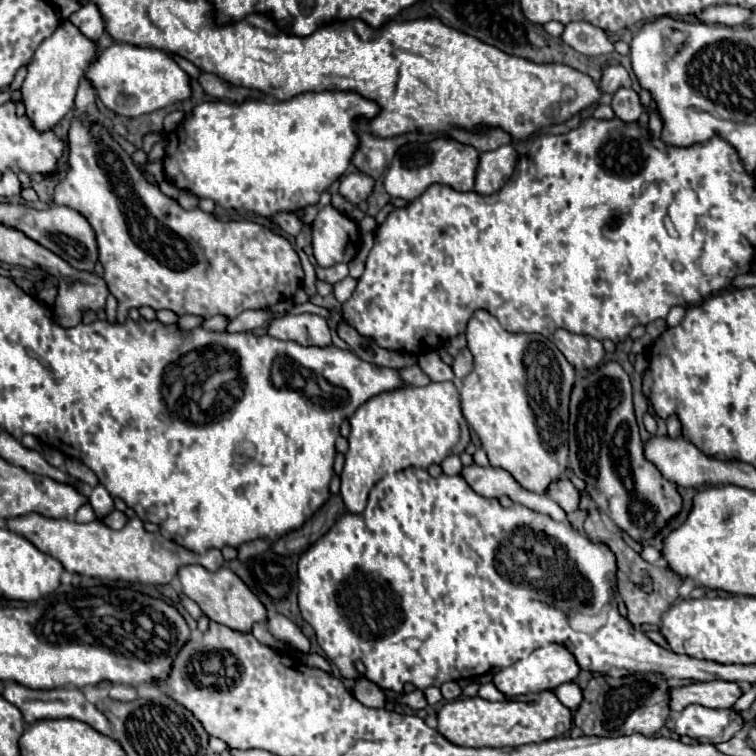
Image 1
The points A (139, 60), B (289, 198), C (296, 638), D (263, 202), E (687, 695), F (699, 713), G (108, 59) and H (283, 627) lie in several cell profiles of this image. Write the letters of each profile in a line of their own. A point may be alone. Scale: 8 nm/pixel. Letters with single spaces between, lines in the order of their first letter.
A G
B D
C H
E
F

